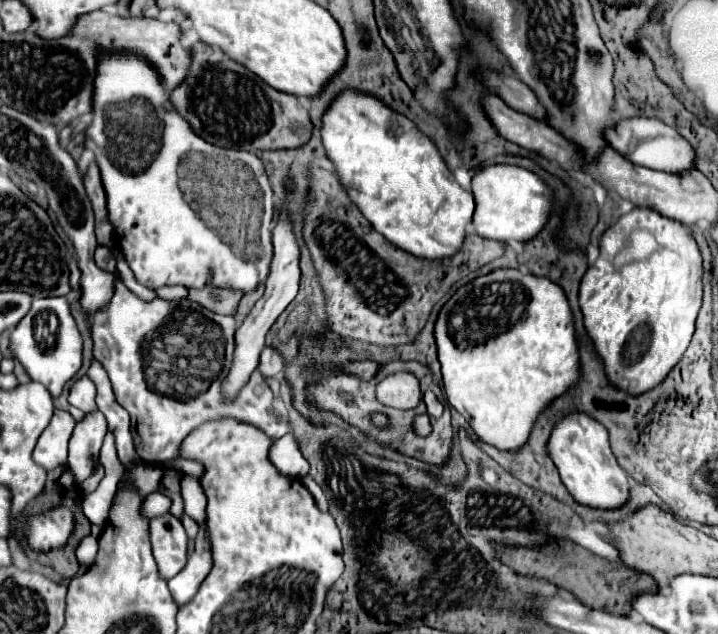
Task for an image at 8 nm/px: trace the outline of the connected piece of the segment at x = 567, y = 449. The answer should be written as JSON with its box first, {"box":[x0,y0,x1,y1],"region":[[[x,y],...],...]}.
{"box":[547,412,633,508],"region":[[[571,412],[559,422],[555,422],[547,442],[547,450],[561,474],[563,484],[579,504],[591,508],[617,508],[627,500],[633,480],[611,454],[607,428],[601,426],[601,422],[597,422],[589,414]]]}

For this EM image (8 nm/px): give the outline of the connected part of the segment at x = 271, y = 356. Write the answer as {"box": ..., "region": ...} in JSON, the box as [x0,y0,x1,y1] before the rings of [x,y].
{"box":[259,346,283,376],"region":[[[265,346],[265,350],[261,352],[261,362],[259,362],[259,372],[263,376],[277,376],[283,370],[283,360],[281,360],[281,352],[277,352],[277,348],[273,346]]]}

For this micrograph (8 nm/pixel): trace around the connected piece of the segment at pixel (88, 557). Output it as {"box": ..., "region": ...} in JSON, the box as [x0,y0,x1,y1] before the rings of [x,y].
{"box":[76,534,98,566],"region":[[[89,534],[81,540],[79,548],[76,549],[76,558],[79,564],[91,566],[94,563],[98,552],[98,538]]]}

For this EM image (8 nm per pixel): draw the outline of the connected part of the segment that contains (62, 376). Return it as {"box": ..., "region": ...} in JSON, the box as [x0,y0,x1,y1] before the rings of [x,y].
{"box":[11,296,83,398],"region":[[[65,296],[33,300],[29,314],[17,324],[11,334],[13,356],[21,360],[27,374],[35,382],[41,382],[49,388],[53,398],[61,394],[65,382],[73,378],[73,374],[81,368],[81,348],[83,342]]]}

